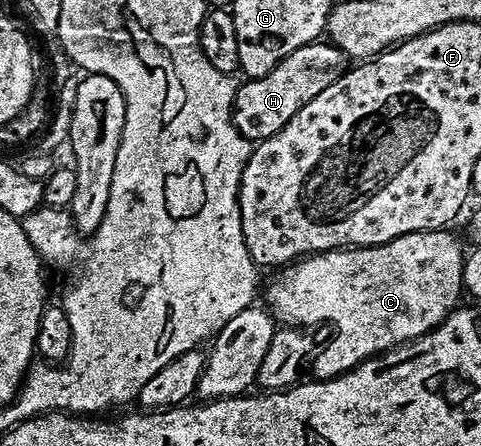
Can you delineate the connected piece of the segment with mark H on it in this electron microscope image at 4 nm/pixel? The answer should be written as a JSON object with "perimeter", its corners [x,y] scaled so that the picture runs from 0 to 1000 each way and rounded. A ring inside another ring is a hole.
{"perimeter":[[[680,90],[644,94],[640,103],[617,108],[601,126],[586,130],[551,170],[507,182],[507,193],[503,186],[491,200],[489,235],[482,240],[482,271],[489,285],[497,289],[501,305],[524,323],[549,318],[559,305],[584,296],[584,287],[601,278],[601,269],[609,269],[609,260],[617,260],[624,242],[642,233],[642,224],[659,215],[659,206],[676,206],[684,188],[699,184],[717,164],[713,139],[717,141],[717,123]]]}

